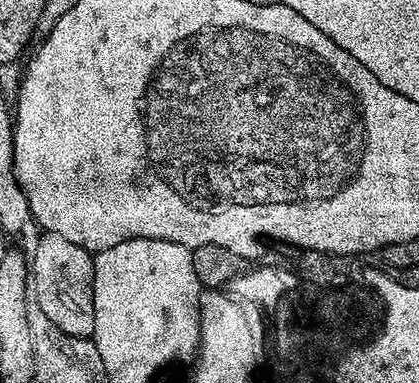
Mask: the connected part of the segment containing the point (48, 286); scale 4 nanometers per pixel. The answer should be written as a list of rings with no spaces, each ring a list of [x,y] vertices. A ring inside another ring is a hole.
[[[42,233],[31,252],[31,294],[43,308],[47,320],[67,336],[92,338],[95,328],[93,307],[93,259],[88,250],[63,240],[58,234]]]

